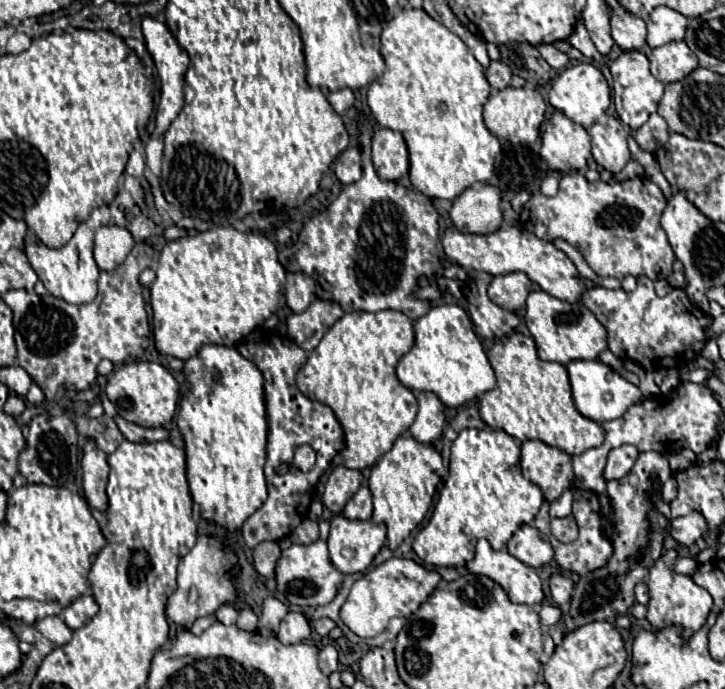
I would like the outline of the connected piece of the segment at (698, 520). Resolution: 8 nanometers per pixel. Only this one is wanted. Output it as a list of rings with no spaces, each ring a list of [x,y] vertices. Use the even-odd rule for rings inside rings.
[[[691,511],[691,515],[683,515],[673,519],[671,525],[671,537],[679,543],[679,545],[693,545],[699,537],[703,537],[707,533],[707,523],[703,519],[703,515],[699,515],[699,511]]]

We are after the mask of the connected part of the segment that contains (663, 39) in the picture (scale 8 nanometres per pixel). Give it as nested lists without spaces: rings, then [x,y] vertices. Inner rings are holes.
[[[655,7],[647,21],[647,45],[655,49],[669,41],[681,41],[685,37],[685,29],[687,29],[685,15],[669,7]]]

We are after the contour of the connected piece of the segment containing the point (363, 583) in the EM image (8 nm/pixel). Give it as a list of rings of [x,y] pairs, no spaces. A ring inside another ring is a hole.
[[[391,557],[385,563],[371,569],[365,577],[357,579],[351,587],[351,593],[341,609],[343,623],[359,637],[375,637],[385,631],[389,619],[393,617],[409,617],[419,609],[419,605],[435,591],[441,583],[441,575],[437,571],[425,569],[413,559],[397,559]]]

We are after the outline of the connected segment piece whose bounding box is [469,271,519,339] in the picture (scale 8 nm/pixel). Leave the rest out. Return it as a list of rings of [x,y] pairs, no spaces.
[[[471,271],[469,277],[475,283],[475,293],[469,295],[469,315],[475,325],[475,333],[483,339],[501,339],[509,335],[519,325],[519,319],[515,313],[501,309],[487,297],[487,287],[493,277],[477,271]]]

